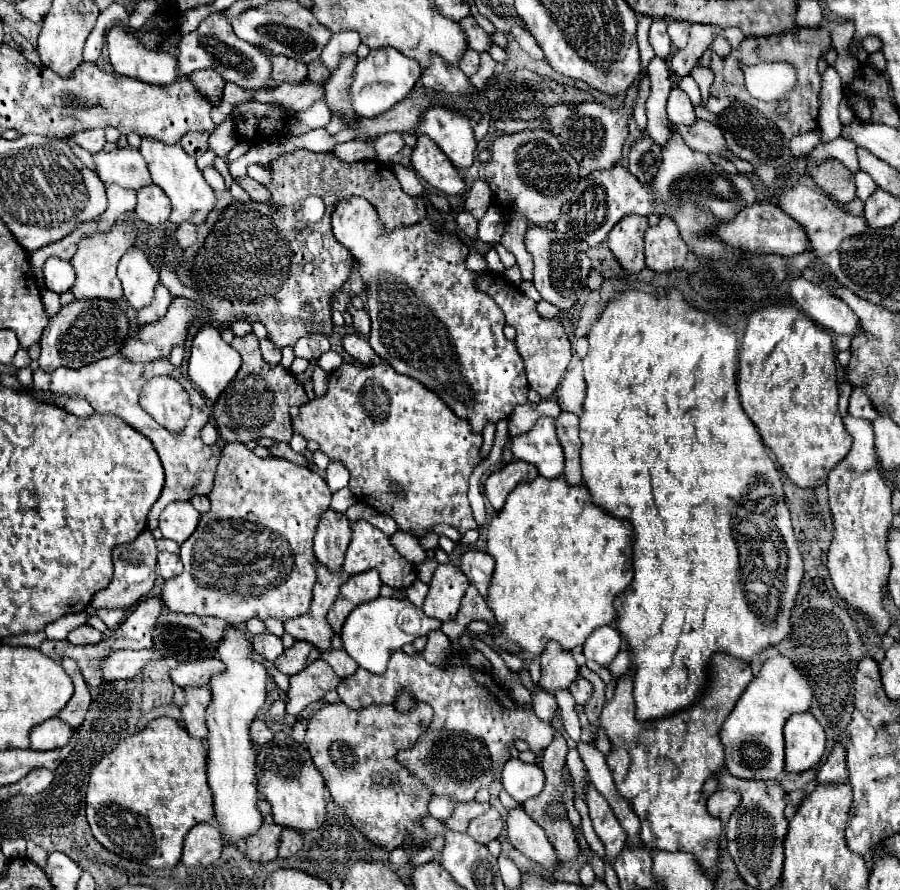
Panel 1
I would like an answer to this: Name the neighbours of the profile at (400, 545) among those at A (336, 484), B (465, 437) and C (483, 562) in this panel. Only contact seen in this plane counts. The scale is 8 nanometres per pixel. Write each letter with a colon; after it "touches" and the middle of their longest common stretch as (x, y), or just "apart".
A: apart
B: touches (409, 532)
C: apart

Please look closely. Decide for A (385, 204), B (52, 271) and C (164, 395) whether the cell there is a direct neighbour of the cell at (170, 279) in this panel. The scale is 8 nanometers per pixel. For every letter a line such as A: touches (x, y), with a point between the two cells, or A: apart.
A: touches (193, 299)
B: apart
C: apart

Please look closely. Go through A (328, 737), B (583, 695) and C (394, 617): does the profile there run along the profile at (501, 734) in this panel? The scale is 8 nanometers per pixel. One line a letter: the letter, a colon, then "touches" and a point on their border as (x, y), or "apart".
A: touches (413, 745)
B: apart
C: touches (386, 666)

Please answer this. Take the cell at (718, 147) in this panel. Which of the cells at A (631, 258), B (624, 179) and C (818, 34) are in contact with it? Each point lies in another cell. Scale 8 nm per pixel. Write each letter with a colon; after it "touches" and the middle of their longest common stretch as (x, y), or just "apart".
A: apart
B: touches (688, 145)
C: touches (717, 128)

